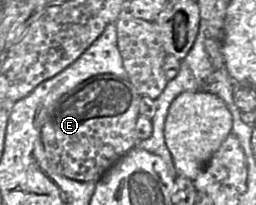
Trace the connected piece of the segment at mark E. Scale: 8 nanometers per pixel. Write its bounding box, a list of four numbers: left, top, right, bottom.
[41,74,141,182]

